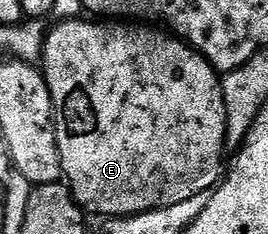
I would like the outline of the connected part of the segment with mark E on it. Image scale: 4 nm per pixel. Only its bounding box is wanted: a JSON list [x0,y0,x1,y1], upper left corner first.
[41,18,227,218]

